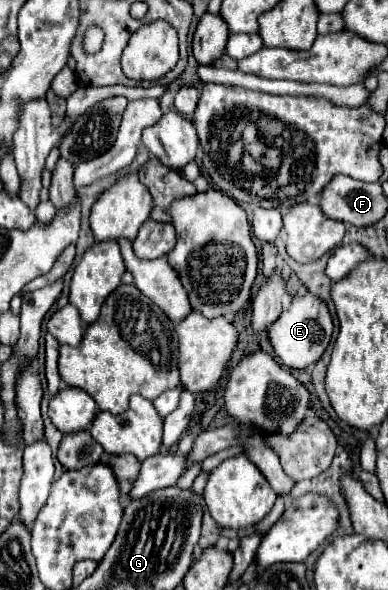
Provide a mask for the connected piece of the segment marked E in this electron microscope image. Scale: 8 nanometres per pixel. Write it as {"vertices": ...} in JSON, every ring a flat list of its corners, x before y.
{"vertices":[[305,294,293,298,289,310,285,310,281,318,269,328,269,342,273,344,275,354,281,358,285,366,301,370,319,362,319,358,323,356,325,348,331,342,331,334,333,334,333,320,325,302,313,294]]}

